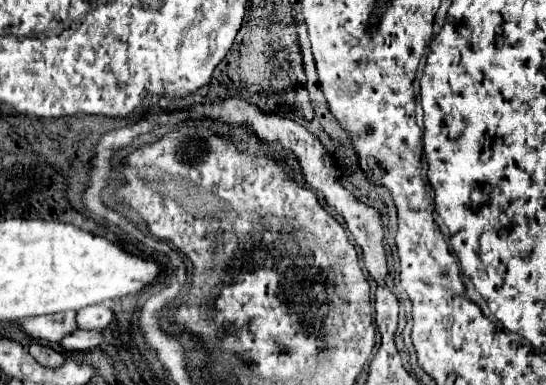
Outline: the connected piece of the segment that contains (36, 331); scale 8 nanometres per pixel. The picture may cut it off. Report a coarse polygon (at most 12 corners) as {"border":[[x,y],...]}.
{"border":[[75,311],[29,317],[19,327],[35,341],[59,343],[77,329]]}

